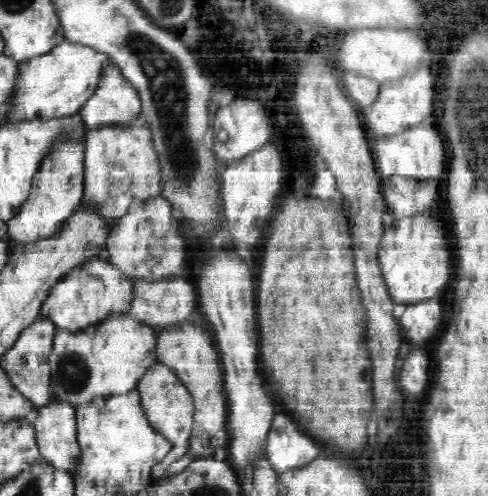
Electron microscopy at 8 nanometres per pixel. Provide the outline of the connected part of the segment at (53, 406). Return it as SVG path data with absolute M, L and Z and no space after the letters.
M53 397L44 407L34 408L34 412L36 418L32 426L42 458L73 475L81 454L77 445L75 407Z

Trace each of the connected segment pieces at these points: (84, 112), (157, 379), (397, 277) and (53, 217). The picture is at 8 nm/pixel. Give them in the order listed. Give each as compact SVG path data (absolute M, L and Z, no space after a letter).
M114 66L106 70L99 88L78 113L90 130L100 126L130 126L144 121L139 91Z
M160 362L153 363L149 367L135 389L141 396L141 407L148 422L152 422L155 430L160 430L160 433L166 436L172 444L172 450L168 451L168 454L151 471L152 480L160 480L160 478L164 477L171 464L188 452L189 439L192 438L195 410L192 395L188 392L187 386L180 381L179 375L167 364Z
M430 214L399 217L394 226L383 234L380 243L380 266L394 302L418 302L434 298L440 292L440 284L450 280L452 258L446 248L444 232L440 222L426 218Z
M78 140L75 144L58 144L54 152L43 158L39 172L31 182L31 192L20 211L7 221L9 238L21 243L34 243L54 237L66 224L83 202L83 166L85 145Z

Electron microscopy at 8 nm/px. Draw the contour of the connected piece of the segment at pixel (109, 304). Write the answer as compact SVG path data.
M94 258L78 269L71 270L55 284L44 301L42 316L50 319L58 329L78 333L94 328L111 317L129 313L134 298L135 286L132 280L108 260Z

